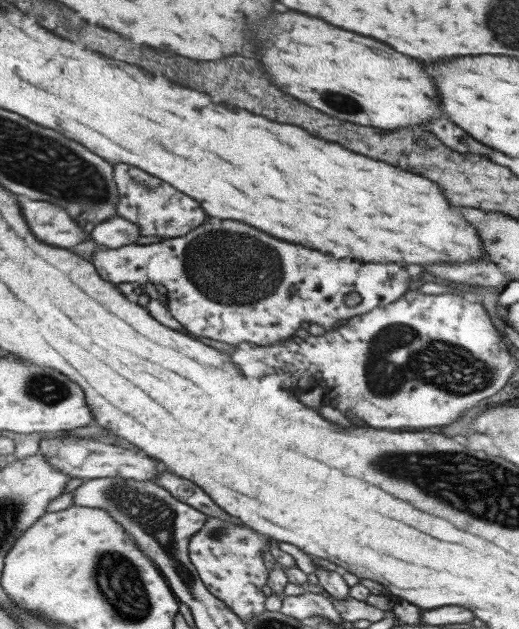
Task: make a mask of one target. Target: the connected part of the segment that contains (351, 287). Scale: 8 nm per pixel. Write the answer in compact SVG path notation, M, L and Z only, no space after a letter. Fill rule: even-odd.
M207 218L199 228L187 232L185 236L161 240L153 244L129 244L123 248L107 250L97 248L93 258L89 260L97 274L119 286L123 282L143 286L147 282L161 284L165 288L167 298L167 310L171 316L187 330L189 336L203 336L203 340L217 340L227 344L237 342L251 342L257 346L269 346L275 342L283 342L285 338L291 338L295 330L303 324L319 324L325 328L325 332L333 330L333 324L339 320L349 320L353 316L361 316L365 312L371 312L373 308L383 308L397 298L401 298L409 284L409 276L403 268L397 268L393 274L383 272L387 266L383 262L371 262L361 264L355 260L335 258L325 252L315 252L301 248L291 242L273 240L271 236L241 224L233 220L219 220L219 218ZM355 292L359 296L357 306L345 306L343 298L347 294Z

